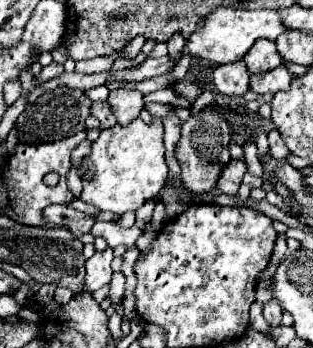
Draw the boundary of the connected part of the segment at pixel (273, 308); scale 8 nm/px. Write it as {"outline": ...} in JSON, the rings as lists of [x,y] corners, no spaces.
{"outline":[[[271,299],[271,301],[265,303],[265,307],[263,307],[263,317],[265,317],[265,321],[267,321],[271,327],[275,327],[275,325],[281,323],[281,305],[277,303],[277,299]]]}

